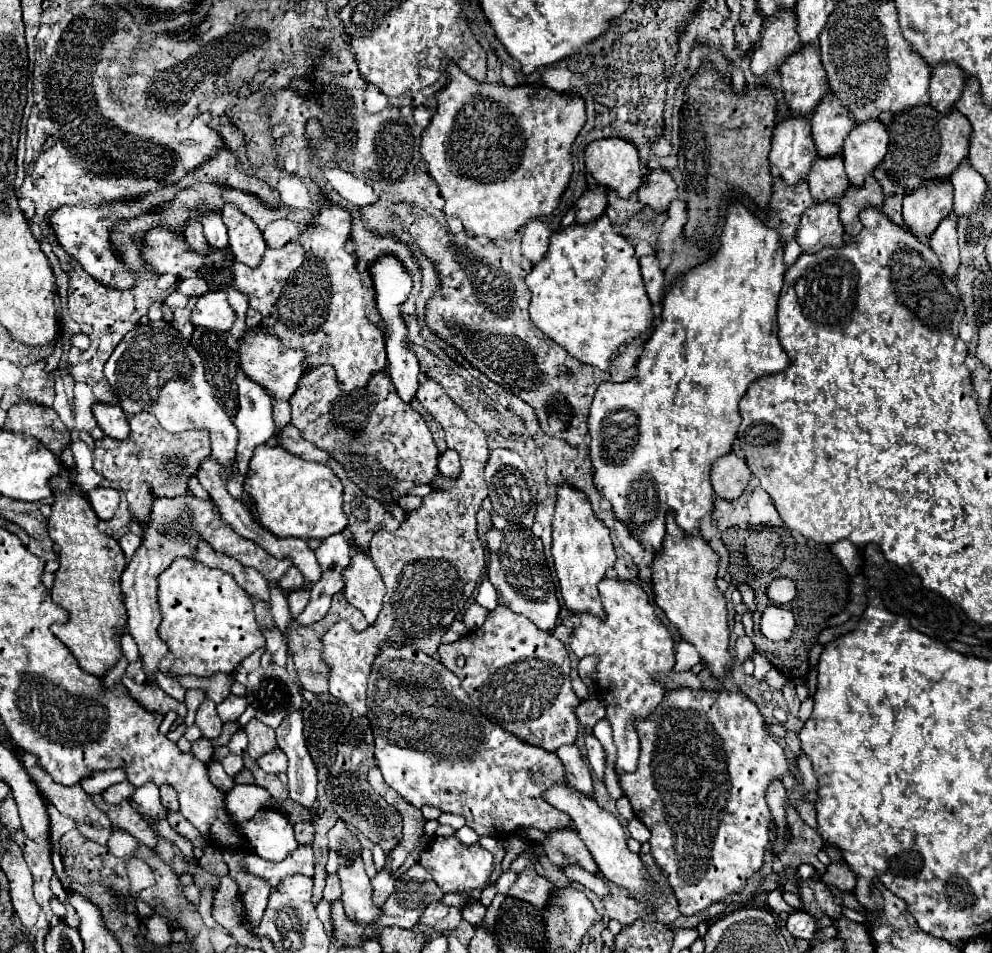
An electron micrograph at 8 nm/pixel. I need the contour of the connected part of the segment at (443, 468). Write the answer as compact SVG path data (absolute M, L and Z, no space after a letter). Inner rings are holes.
M445 450L445 452L441 452L439 454L439 472L441 474L447 474L447 476L457 476L457 472L459 472L459 456L457 456L457 452L455 450Z

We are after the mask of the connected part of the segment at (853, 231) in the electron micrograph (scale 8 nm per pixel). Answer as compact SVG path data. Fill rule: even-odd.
M869 176L865 178L865 184L861 188L855 188L851 186L847 190L847 194L843 196L843 200L839 202L839 208L841 208L841 222L845 226L845 234L849 238L857 236L861 232L861 220L859 220L859 212L865 210L865 208L877 208L881 210L883 208L883 190L879 186L879 182Z

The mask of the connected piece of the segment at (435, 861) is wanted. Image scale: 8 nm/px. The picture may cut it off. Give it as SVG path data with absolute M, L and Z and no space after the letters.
M455 836L447 838L433 838L431 846L421 854L419 864L433 876L437 886L447 894L447 892L471 892L475 888L485 888L489 884L491 872L493 872L493 854L479 844L463 846Z

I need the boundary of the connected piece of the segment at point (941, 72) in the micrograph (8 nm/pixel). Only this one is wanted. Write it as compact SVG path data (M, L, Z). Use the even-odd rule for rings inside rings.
M939 64L931 74L931 106L941 114L949 114L955 108L963 88L965 74L955 64Z

